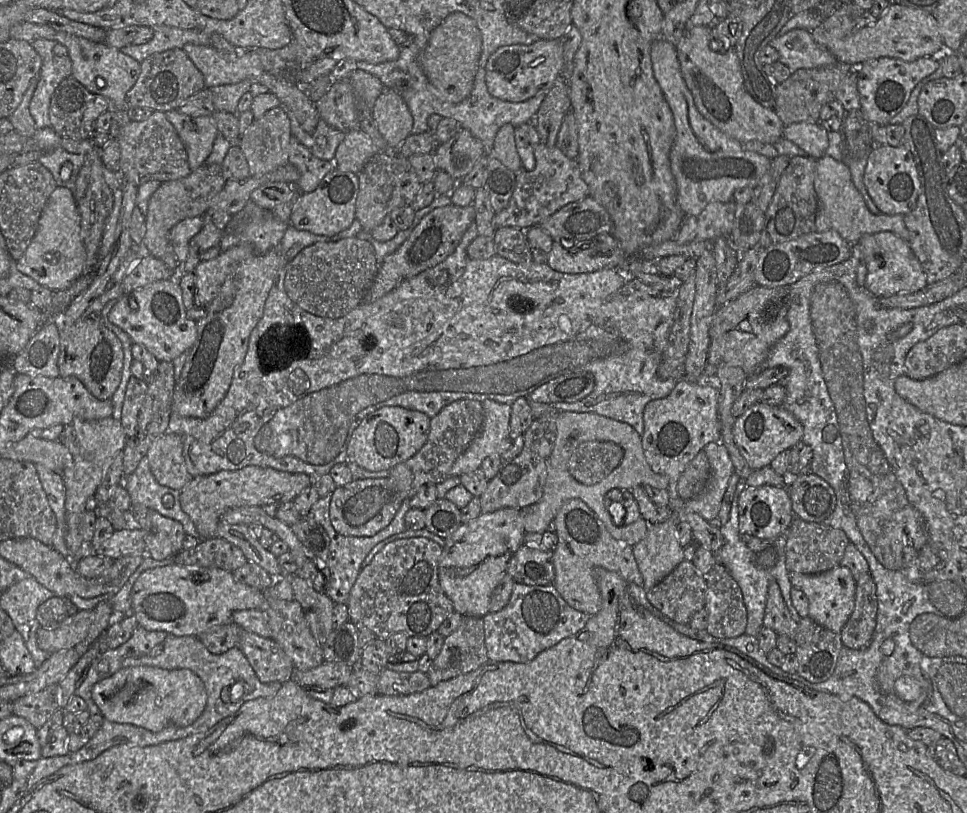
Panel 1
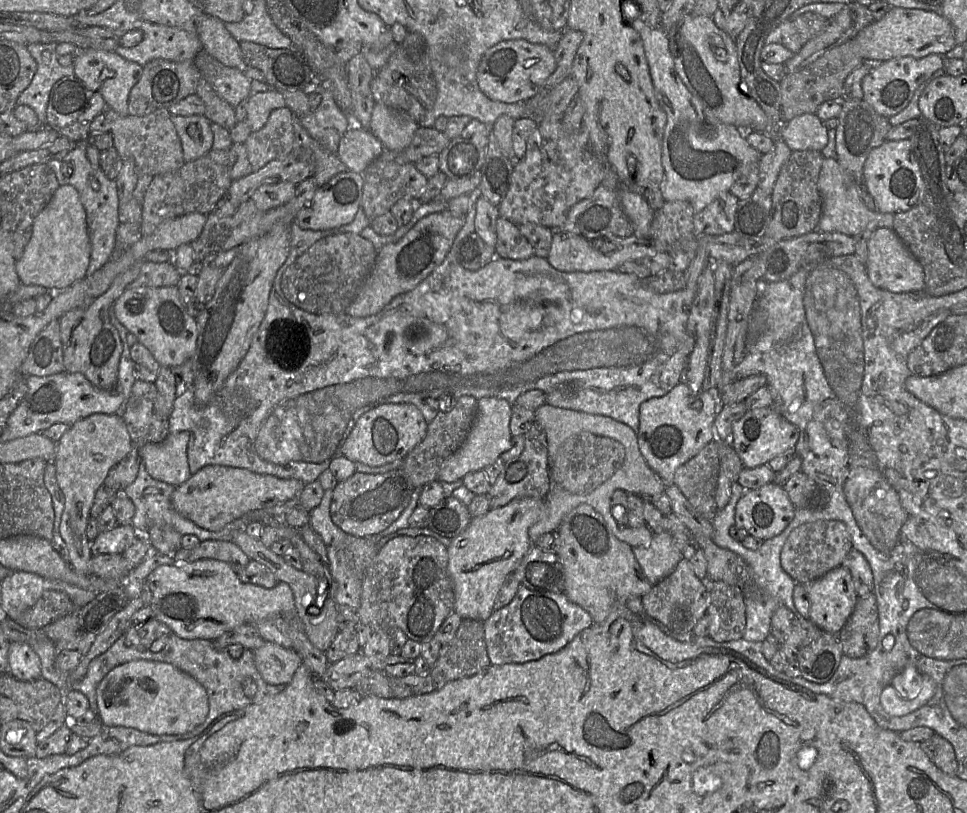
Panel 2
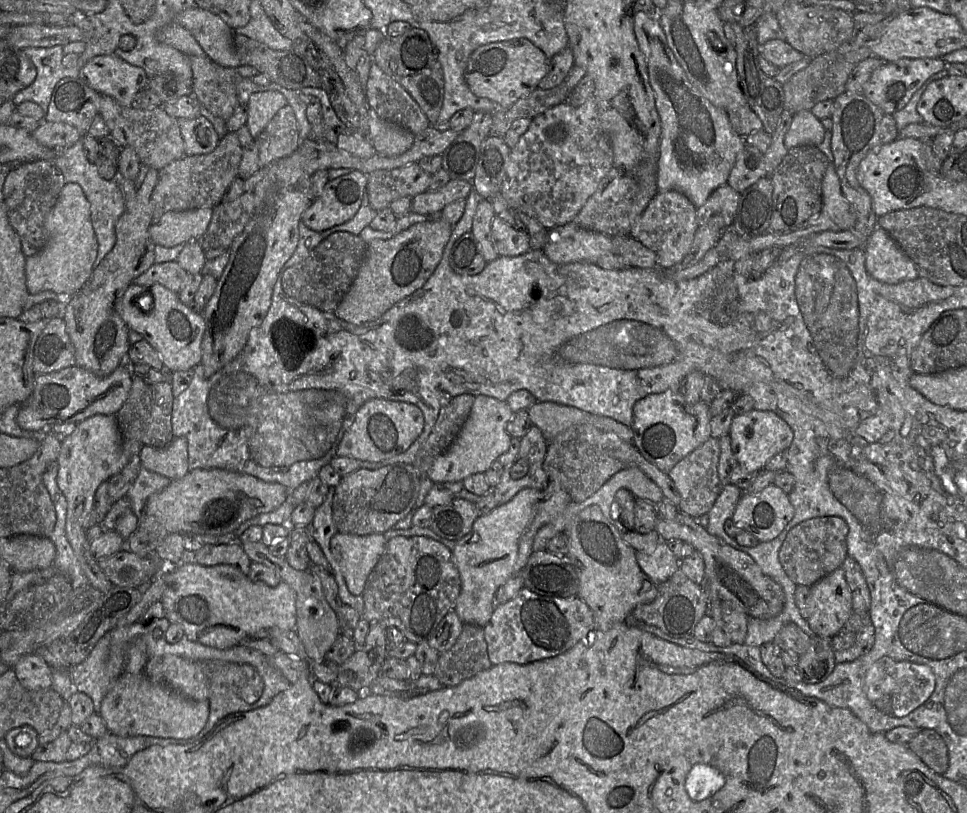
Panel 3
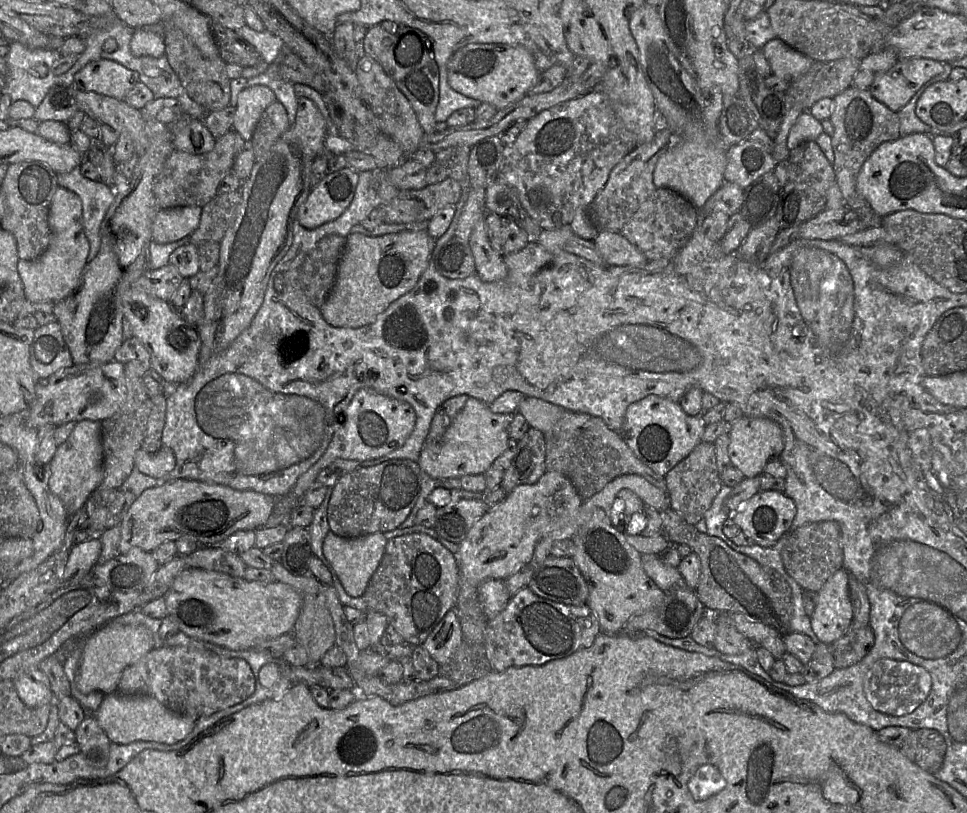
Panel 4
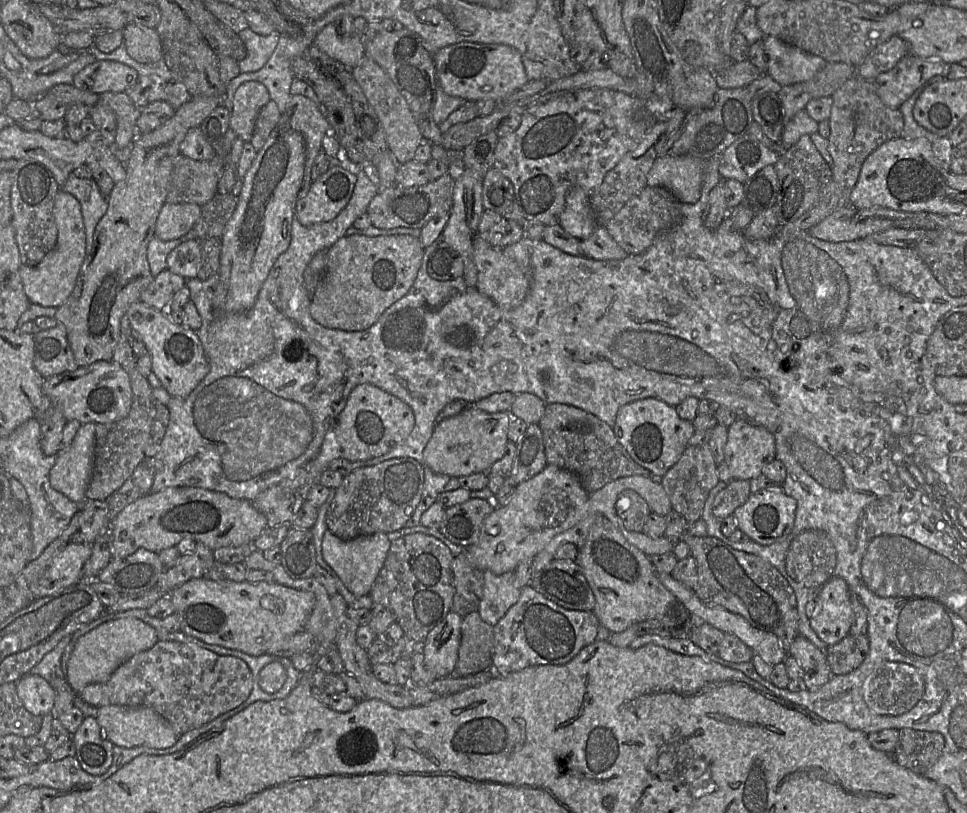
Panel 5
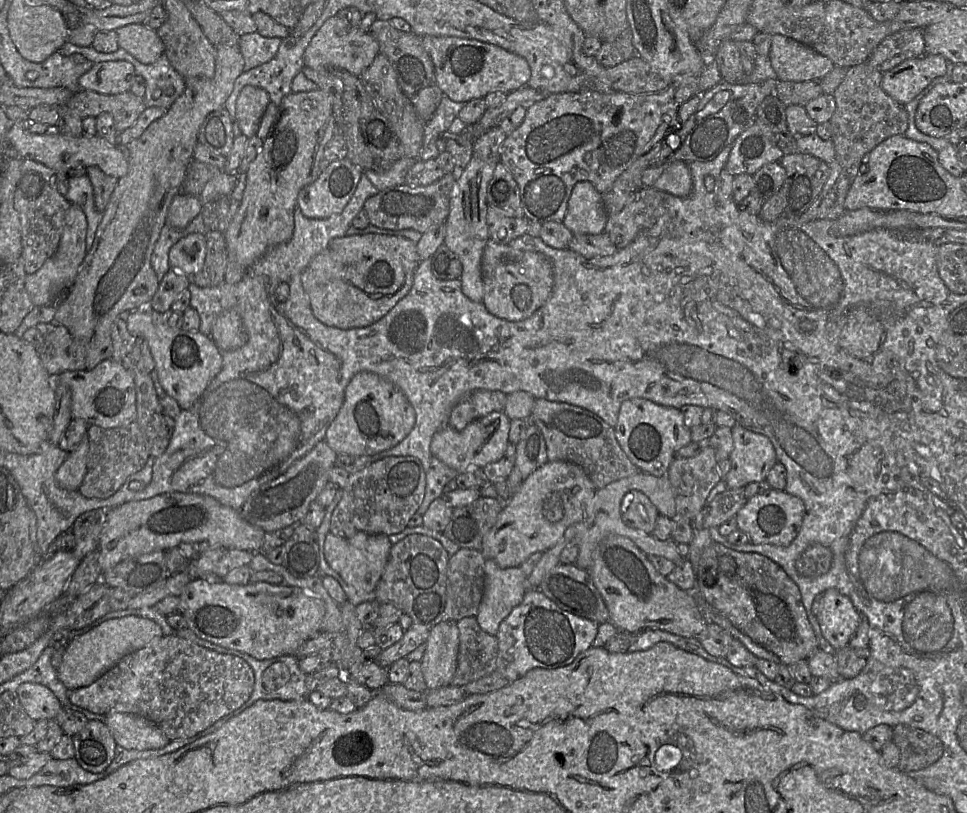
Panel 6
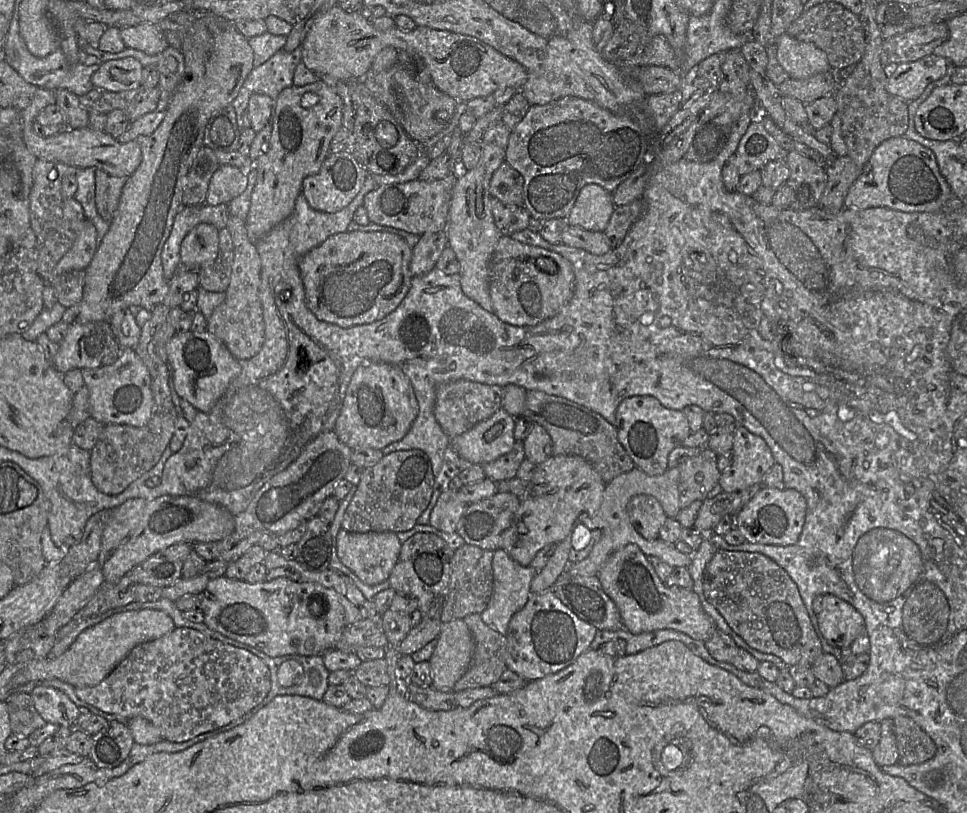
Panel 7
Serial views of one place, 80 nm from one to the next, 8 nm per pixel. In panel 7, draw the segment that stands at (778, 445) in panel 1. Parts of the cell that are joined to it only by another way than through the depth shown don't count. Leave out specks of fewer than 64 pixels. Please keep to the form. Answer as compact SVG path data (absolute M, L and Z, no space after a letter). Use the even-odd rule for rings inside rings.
M736 426L731 451L732 464L721 473L718 482L724 492L740 492L752 485L763 484L776 463L765 440L743 426Z

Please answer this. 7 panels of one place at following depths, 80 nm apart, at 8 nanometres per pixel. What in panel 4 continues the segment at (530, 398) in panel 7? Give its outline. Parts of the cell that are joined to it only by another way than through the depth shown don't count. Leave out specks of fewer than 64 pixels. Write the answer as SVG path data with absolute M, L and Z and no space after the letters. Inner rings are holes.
M565 410L547 432L546 470L566 476L583 501L601 491L614 478L624 474L637 474L667 493L665 476L659 475L640 461L623 437L612 430L603 419L587 413Z

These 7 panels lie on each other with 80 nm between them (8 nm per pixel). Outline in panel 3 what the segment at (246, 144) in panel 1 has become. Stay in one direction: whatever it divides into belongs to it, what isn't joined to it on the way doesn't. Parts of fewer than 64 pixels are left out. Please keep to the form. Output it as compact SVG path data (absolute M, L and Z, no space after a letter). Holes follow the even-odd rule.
M286 105L279 109L264 130L254 138L254 143L258 148L260 168L294 153L300 145L300 138L297 121L292 108Z

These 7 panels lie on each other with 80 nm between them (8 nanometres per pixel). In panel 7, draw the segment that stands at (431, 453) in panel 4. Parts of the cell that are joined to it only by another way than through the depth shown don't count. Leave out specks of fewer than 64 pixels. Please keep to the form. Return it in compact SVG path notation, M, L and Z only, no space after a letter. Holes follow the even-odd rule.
M503 408L470 430L452 437L450 447L471 464L484 465L511 451L516 418Z

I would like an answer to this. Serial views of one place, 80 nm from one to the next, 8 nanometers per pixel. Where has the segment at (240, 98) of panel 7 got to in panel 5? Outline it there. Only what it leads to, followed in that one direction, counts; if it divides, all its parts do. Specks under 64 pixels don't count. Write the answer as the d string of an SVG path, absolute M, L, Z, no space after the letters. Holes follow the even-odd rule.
M307 22L302 27L301 34L297 37L280 35L278 44L273 54L260 70L251 73L239 74L226 85L226 90L222 96L222 105L231 112L233 109L233 98L235 91L241 84L253 81L259 82L267 88L270 100L274 101L277 104L278 109L282 114L286 110L288 103L292 97L292 95L290 94L290 87L295 77L291 69L291 63L295 58L307 55L308 49L315 39L315 37L312 37L313 30L314 28L309 27L309 22Z

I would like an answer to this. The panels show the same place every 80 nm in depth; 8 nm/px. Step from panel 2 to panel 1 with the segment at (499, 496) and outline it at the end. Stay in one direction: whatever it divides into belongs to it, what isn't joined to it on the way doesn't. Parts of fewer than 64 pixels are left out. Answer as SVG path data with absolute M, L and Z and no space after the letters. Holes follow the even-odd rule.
M551 408L550 412L534 419L523 434L522 451L511 461L502 462L498 473L488 481L486 490L479 496L482 513L491 513L503 508L522 510L540 500L547 476L548 459L556 439L558 412Z

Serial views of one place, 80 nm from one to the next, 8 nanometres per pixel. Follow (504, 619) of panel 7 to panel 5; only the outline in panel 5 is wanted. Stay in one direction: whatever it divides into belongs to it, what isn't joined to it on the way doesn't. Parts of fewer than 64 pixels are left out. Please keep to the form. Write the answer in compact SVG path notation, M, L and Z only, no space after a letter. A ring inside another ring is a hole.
M485 570L483 594L478 608L481 619L495 626L519 600L521 589L517 586L514 571L496 575Z

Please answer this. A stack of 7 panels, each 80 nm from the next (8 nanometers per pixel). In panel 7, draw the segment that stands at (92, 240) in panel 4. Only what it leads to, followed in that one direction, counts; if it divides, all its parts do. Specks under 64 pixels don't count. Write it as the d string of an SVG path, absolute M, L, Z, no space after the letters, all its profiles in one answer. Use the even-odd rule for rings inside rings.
M79 169L75 174L78 188L74 195L83 210L86 219L90 220L96 228L96 247L98 248L108 232L110 223L105 221L97 212L95 204L95 169Z

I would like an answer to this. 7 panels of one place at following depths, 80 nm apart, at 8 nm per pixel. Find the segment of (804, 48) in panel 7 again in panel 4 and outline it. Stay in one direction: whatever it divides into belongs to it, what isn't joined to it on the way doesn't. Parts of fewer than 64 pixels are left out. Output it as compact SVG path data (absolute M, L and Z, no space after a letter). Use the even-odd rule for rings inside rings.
M780 38L769 40L761 49L770 64L772 74L789 82L807 72L814 62Z

